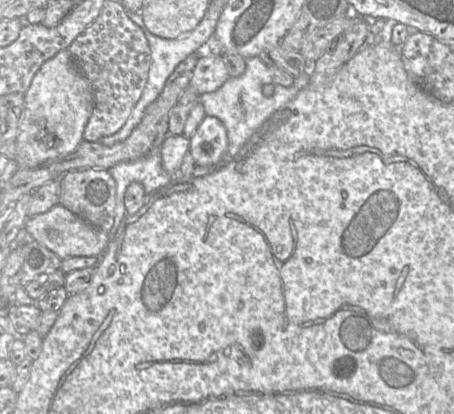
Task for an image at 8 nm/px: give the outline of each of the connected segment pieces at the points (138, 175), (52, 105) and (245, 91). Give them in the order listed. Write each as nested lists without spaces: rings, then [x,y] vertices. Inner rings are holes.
[[[161,145],[155,147],[147,155],[134,161],[121,162],[108,169],[116,183],[116,206],[118,216],[109,231],[110,237],[115,235],[121,222],[126,216],[124,196],[132,182],[139,182],[144,186],[146,195],[168,186],[174,180],[162,165]]]
[[[67,49],[58,52],[56,55],[54,55],[53,57],[51,57],[50,59],[48,59],[46,62],[43,63],[43,65],[40,67],[38,72],[35,74],[29,88],[24,94],[25,94],[25,104],[24,104],[23,112],[19,118],[18,132],[15,138],[16,158],[15,160],[11,160],[11,161],[15,161],[16,170],[35,168],[43,165],[45,162],[49,160],[72,153],[77,148],[77,146],[84,140],[83,132],[89,120],[89,117],[92,113],[92,109],[94,105],[94,96],[93,96],[93,90],[92,90],[91,84],[86,79],[86,77],[76,68],[73,62],[72,56]]]
[[[260,57],[246,59],[245,72],[235,78],[229,78],[219,89],[199,96],[199,101],[204,106],[205,114],[218,118],[225,126],[228,137],[227,152],[222,160],[214,165],[195,166],[192,177],[202,177],[213,173],[225,162],[233,160],[249,138],[263,125],[263,123],[276,112],[292,102],[307,87],[307,81],[301,81],[301,77],[294,79],[290,87],[284,87],[275,83],[269,67]],[[263,85],[272,85],[273,93],[265,96],[262,93]]]

